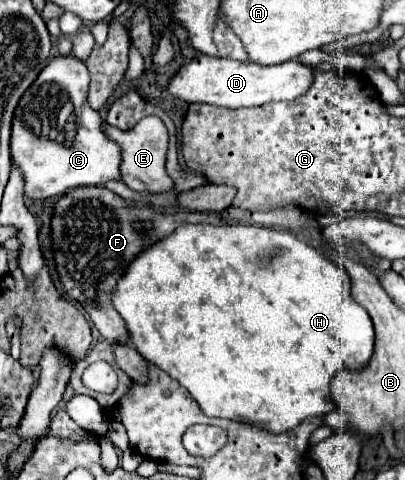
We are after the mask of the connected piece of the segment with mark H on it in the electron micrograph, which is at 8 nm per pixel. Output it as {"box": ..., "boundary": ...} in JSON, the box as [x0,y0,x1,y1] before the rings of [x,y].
{"box":[113,224,373,434],"boundary":[[[241,224],[179,226],[179,230],[169,234],[165,242],[157,242],[157,246],[151,246],[145,254],[141,254],[141,258],[133,260],[133,266],[129,266],[129,270],[121,276],[121,282],[117,284],[117,290],[113,292],[113,306],[121,314],[121,318],[127,322],[127,330],[131,334],[131,342],[135,350],[147,362],[155,364],[159,370],[167,372],[181,386],[185,386],[205,416],[253,424],[269,434],[287,432],[309,416],[333,412],[333,404],[327,398],[329,398],[329,390],[331,390],[331,382],[335,374],[339,370],[361,370],[373,354],[373,324],[371,324],[367,310],[361,308],[351,298],[351,278],[347,270],[287,230],[275,230],[275,228],[265,228],[265,226],[241,226]]]}

